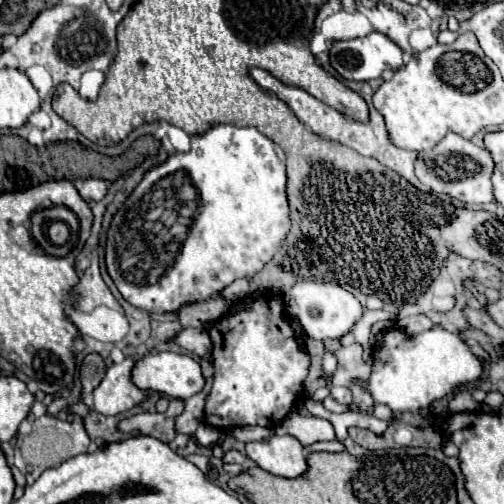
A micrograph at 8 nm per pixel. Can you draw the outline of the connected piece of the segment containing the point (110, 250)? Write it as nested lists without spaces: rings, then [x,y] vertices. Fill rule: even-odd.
[[[218,124],[218,126],[210,128],[206,134],[192,138],[190,152],[172,154],[162,166],[150,170],[144,176],[144,180],[138,184],[138,188],[132,192],[132,196],[126,200],[126,204],[118,210],[118,214],[112,220],[112,226],[108,230],[108,244],[106,244],[106,266],[108,266],[108,274],[112,276],[114,284],[120,290],[120,294],[132,306],[142,308],[146,312],[160,312],[160,314],[178,312],[186,304],[220,298],[222,290],[238,278],[250,280],[282,248],[282,244],[286,242],[288,230],[290,230],[290,218],[288,218],[288,196],[286,196],[286,158],[284,158],[282,148],[278,144],[274,144],[270,138],[266,138],[264,134],[260,134],[256,128],[238,128],[232,124]]]

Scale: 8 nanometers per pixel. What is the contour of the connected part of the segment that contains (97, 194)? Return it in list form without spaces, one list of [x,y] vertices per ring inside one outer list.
[[[96,178],[80,180],[78,182],[78,192],[86,202],[100,202],[108,192],[108,182],[106,180],[96,180]]]

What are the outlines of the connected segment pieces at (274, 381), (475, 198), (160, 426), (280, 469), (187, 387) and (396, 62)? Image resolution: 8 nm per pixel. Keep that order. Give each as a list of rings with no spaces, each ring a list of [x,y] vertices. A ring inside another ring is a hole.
[[[276,296],[272,300],[254,300],[250,308],[220,318],[220,322],[210,326],[208,332],[214,344],[214,384],[206,396],[204,422],[214,428],[234,428],[250,424],[276,428],[292,412],[294,400],[304,388],[304,380],[310,368],[310,354],[298,346],[290,324],[284,320],[282,298]]]
[[[450,132],[434,150],[420,152],[420,158],[416,162],[416,176],[422,184],[426,184],[438,194],[446,192],[470,204],[494,202],[494,190],[492,190],[492,180],[490,180],[492,172],[494,172],[492,154],[488,154],[486,148],[476,146],[454,132]]]
[[[172,400],[164,414],[142,412],[142,414],[124,418],[124,420],[118,422],[118,430],[124,432],[124,434],[130,434],[130,432],[136,430],[136,432],[140,432],[144,436],[152,436],[160,442],[172,442],[174,436],[176,436],[174,418],[178,414],[182,414],[182,410],[184,410],[184,402],[182,400]]]
[[[272,436],[262,442],[248,442],[246,454],[260,468],[284,478],[298,478],[308,470],[304,446],[292,436]]]
[[[146,352],[142,358],[138,358],[134,370],[132,370],[132,382],[142,390],[152,392],[164,392],[172,398],[190,398],[198,392],[202,392],[206,378],[202,376],[200,364],[186,356],[186,354],[174,354],[174,352]]]
[[[372,32],[364,38],[334,42],[330,60],[348,80],[372,80],[380,78],[384,70],[398,70],[404,54],[388,36]]]

